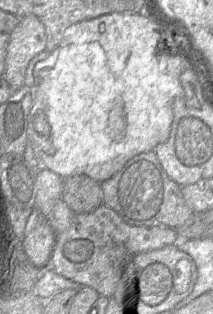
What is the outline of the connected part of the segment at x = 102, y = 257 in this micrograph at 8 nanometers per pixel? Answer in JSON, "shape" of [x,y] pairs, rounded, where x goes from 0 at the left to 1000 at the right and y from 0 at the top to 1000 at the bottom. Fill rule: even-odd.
{"shape":[[[479,646],[423,678],[352,682],[329,723],[305,739],[272,745],[249,818],[216,860],[249,860],[310,889],[437,917],[469,943],[521,949],[549,898],[549,876],[592,831],[643,809],[822,777],[831,764],[831,729],[770,717],[615,720],[577,704],[545,675]]]}

